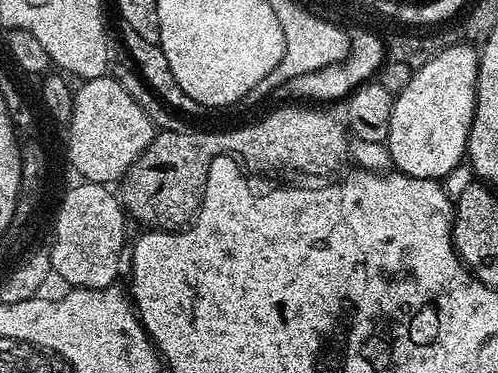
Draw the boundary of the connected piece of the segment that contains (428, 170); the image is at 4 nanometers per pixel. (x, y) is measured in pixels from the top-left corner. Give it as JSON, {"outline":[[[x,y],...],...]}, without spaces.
{"outline":[[[463,44],[442,48],[413,72],[406,91],[395,94],[386,150],[399,172],[435,181],[444,179],[465,160],[476,106],[480,58],[471,44]]]}

